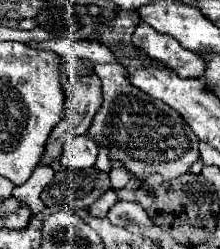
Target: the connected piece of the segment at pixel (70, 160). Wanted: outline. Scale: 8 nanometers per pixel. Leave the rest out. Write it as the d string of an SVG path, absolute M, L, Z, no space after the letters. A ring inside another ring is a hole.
M75 136L63 144L60 158L67 170L85 170L91 168L97 160L97 144L87 136Z

